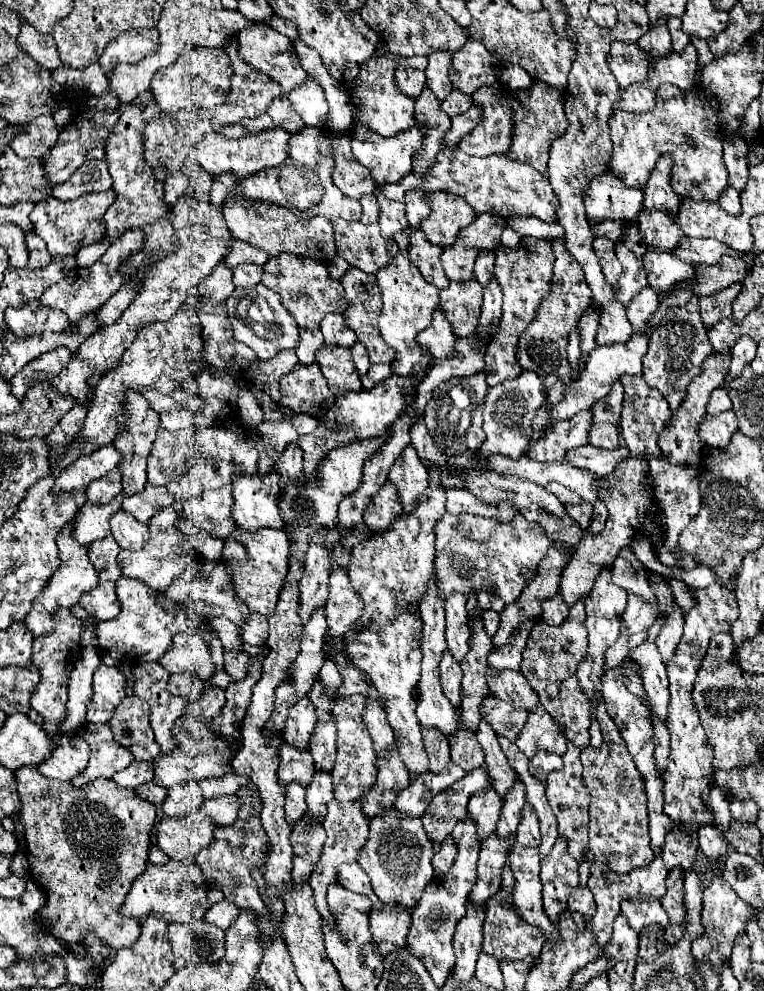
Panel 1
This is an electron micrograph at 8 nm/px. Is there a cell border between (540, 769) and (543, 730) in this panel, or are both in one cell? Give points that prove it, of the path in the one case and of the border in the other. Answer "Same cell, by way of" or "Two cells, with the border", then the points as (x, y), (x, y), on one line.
Two cells, with the border (530, 760), (536, 756), (536, 753), (539, 752), (555, 753), (555, 756), (562, 758)

